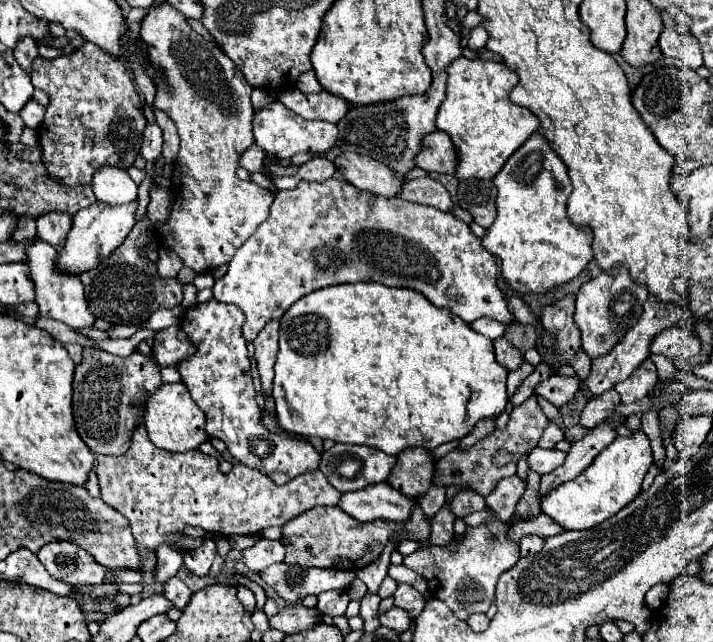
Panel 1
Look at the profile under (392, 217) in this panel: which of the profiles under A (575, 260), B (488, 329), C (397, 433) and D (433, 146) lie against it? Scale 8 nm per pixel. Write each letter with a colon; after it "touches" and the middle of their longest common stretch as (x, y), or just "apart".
A: touches (486, 249)
B: touches (490, 318)
C: touches (386, 286)
D: apart

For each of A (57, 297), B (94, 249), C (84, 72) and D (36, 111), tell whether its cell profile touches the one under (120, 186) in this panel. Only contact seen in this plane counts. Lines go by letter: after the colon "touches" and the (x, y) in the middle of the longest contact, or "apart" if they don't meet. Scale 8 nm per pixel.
A: apart
B: touches (116, 205)
C: touches (106, 165)
D: apart

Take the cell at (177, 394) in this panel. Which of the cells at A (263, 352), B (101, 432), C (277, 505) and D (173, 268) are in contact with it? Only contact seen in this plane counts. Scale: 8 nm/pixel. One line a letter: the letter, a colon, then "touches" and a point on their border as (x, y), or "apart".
A: apart
B: touches (147, 400)
C: touches (164, 448)
D: apart

